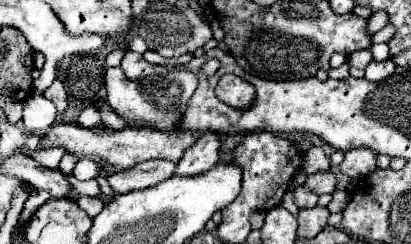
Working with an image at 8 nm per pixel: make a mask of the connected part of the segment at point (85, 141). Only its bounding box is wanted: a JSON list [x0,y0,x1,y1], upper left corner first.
[40,124,196,170]

